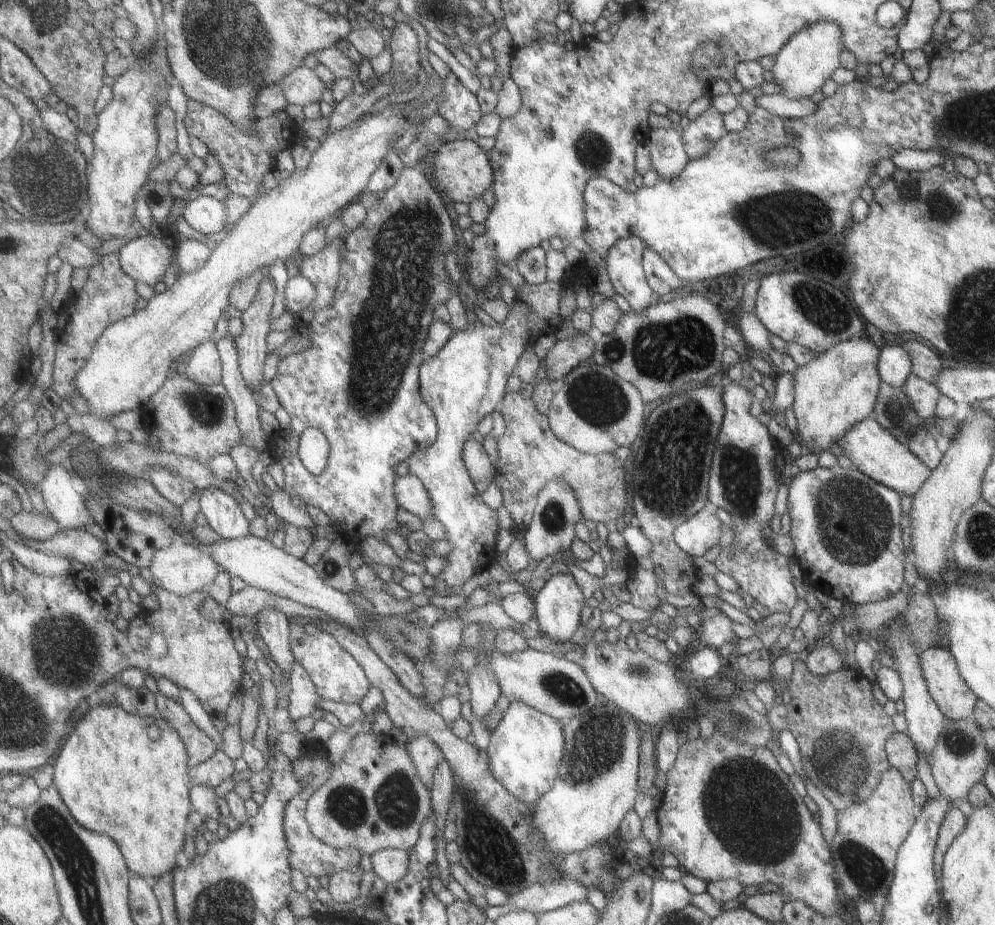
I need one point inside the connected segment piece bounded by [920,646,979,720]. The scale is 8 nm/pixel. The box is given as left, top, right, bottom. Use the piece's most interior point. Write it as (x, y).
(948, 689)

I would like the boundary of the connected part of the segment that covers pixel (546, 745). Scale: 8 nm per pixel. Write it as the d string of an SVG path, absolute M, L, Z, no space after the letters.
M510 700L502 718L494 725L486 748L491 773L521 801L534 803L556 782L564 750L563 723L522 701Z

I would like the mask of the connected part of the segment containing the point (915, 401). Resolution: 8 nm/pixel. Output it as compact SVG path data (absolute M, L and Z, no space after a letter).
M911 374L903 384L903 391L910 399L914 412L922 421L934 416L934 409L941 395L934 383Z

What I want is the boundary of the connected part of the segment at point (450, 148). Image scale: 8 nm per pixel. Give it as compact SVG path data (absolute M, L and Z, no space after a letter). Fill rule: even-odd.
M476 137L448 141L430 160L435 167L431 175L434 176L438 188L454 202L472 204L474 200L480 199L480 194L488 190L490 184L493 183L493 165L491 160L488 160L488 156L478 148Z

